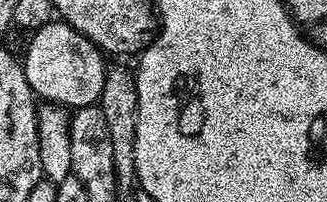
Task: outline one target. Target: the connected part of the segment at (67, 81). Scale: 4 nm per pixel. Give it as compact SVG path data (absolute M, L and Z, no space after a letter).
M62 20L45 24L45 28L34 31L30 38L27 55L22 55L21 63L34 95L44 103L55 103L66 108L93 106L98 103L108 72L108 67L103 66L103 51Z

